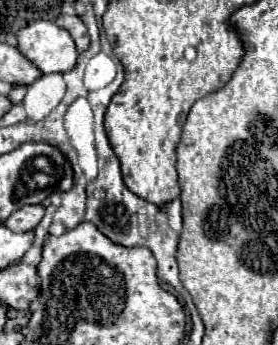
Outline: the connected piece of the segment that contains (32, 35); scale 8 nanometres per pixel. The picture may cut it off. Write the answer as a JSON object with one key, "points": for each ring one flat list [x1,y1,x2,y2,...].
{"points":[[33,21,17,33,19,51,43,73,65,73,77,65,71,35,53,21]]}

